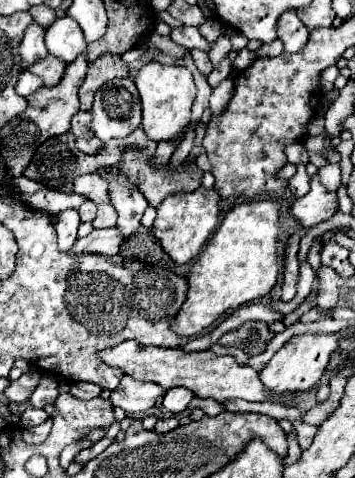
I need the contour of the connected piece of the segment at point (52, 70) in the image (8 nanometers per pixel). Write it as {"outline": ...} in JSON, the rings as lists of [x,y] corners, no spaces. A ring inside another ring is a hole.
{"outline":[[[48,55],[46,59],[40,59],[40,61],[32,63],[32,67],[28,67],[28,71],[42,77],[46,87],[52,87],[60,81],[60,77],[64,73],[64,67],[66,67],[66,63],[62,59],[56,59],[54,55]]]}

